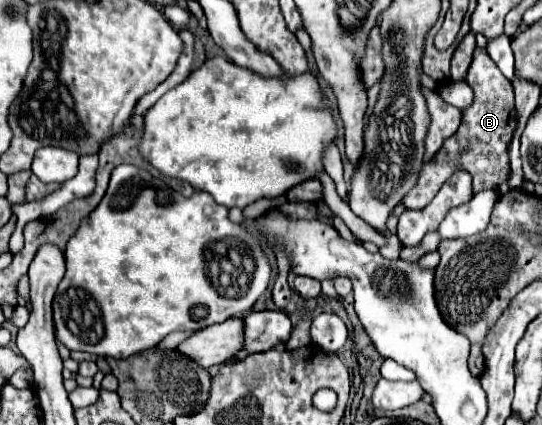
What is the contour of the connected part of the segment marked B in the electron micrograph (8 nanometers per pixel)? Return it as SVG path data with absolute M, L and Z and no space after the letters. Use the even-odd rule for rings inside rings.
M476 47L472 65L466 73L466 83L474 89L474 103L462 111L462 123L458 131L446 139L442 149L438 151L436 163L426 165L420 173L418 183L414 189L406 195L402 201L408 209L422 209L426 207L442 183L456 173L458 169L466 169L472 175L472 187L474 193L480 193L484 189L498 189L510 173L510 157L508 157L508 145L512 141L514 129L516 129L516 107L514 91L510 81L496 69L494 61L490 61L486 49Z

